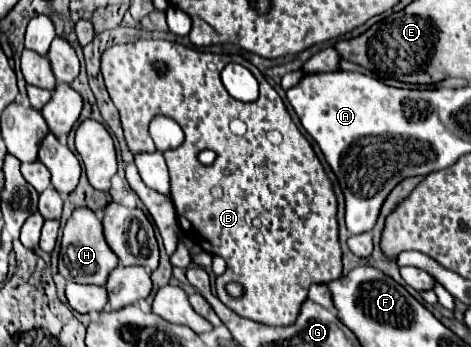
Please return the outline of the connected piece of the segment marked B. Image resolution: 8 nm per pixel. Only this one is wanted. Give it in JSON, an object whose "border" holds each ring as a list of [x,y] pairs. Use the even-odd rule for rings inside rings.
{"border":[[[137,40],[129,44],[115,44],[101,54],[101,74],[105,80],[105,88],[115,108],[119,110],[125,140],[133,154],[155,152],[155,144],[149,136],[149,120],[153,120],[155,116],[173,118],[185,132],[185,142],[179,148],[163,154],[171,174],[171,200],[177,210],[183,234],[193,244],[199,244],[201,250],[221,256],[227,262],[227,270],[217,276],[217,298],[243,318],[273,326],[293,324],[301,302],[307,298],[309,286],[327,284],[339,278],[343,265],[338,240],[337,200],[333,194],[333,186],[311,144],[293,124],[281,96],[267,84],[263,74],[241,56],[201,52],[197,48],[187,48],[169,40]],[[159,62],[167,66],[165,72],[157,70]],[[229,62],[245,66],[257,78],[259,98],[255,102],[239,102],[231,98],[223,88],[219,74]],[[235,118],[247,124],[247,132],[243,136],[233,134],[229,128],[231,120]],[[271,130],[281,132],[281,144],[273,144],[267,140],[267,132]],[[205,148],[217,152],[217,158],[211,166],[205,166],[197,160],[197,154]],[[229,282],[237,282],[243,286],[243,294],[239,298],[227,294],[225,286]]]}

